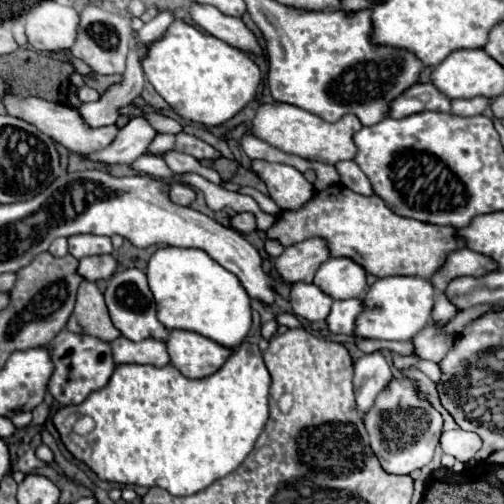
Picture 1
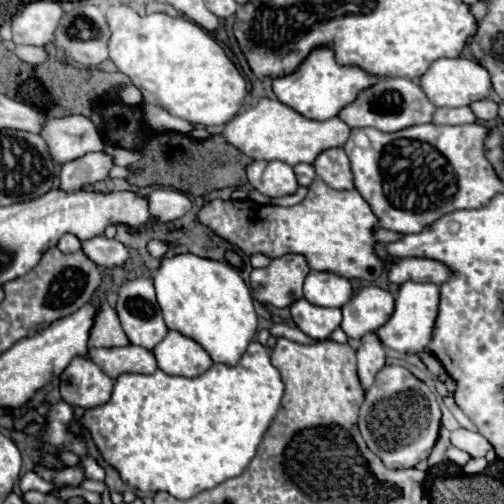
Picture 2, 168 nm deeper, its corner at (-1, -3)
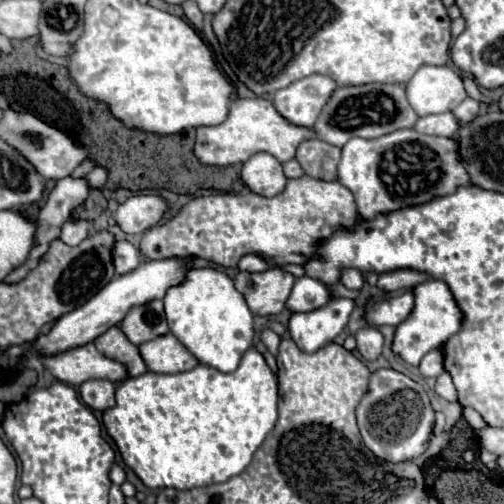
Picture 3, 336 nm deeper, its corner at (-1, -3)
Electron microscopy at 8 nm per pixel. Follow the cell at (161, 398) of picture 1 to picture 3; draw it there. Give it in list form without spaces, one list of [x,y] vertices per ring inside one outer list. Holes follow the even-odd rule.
[[[250,348],[242,356],[236,372],[230,374],[198,364],[188,372],[146,372],[120,382],[116,390],[116,406],[104,412],[104,426],[116,442],[124,462],[148,488],[190,490],[196,486],[226,482],[250,464],[252,454],[276,424],[276,402],[276,376],[264,362],[264,356],[256,348]]]

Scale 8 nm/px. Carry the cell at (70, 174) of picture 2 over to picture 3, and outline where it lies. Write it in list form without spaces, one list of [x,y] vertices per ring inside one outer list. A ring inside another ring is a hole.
[[[66,176],[66,178],[62,178],[62,180],[56,182],[54,190],[52,190],[50,196],[48,196],[46,206],[44,206],[44,208],[40,210],[40,214],[38,214],[38,220],[36,220],[36,236],[34,236],[34,244],[32,244],[32,250],[30,250],[26,262],[24,262],[22,266],[14,268],[14,270],[8,274],[8,276],[4,278],[4,284],[16,284],[18,280],[26,278],[26,274],[28,274],[32,268],[36,268],[36,266],[40,264],[40,260],[42,260],[44,254],[48,252],[50,242],[56,240],[56,238],[60,238],[60,228],[62,228],[62,224],[64,224],[66,220],[70,220],[72,210],[74,210],[76,206],[80,206],[80,204],[86,200],[88,192],[90,192],[90,190],[88,190],[88,184],[86,184],[86,180],[82,180],[82,178],[70,178],[70,176]]]

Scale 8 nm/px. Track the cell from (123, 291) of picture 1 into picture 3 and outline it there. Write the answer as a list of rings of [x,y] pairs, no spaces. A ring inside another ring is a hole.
[[[154,300],[144,306],[132,308],[122,320],[120,328],[126,334],[126,338],[136,346],[168,334],[168,324],[166,324],[162,302]]]

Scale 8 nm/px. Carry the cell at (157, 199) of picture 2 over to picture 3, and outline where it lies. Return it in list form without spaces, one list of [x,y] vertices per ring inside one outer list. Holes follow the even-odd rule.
[[[132,196],[118,206],[114,212],[116,224],[126,234],[138,234],[158,224],[166,212],[168,204],[160,196]]]

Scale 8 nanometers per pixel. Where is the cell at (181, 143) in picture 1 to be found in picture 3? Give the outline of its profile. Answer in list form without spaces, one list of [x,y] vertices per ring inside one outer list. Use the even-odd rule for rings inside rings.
[[[258,152],[250,160],[246,160],[242,164],[240,176],[246,186],[260,196],[276,196],[286,186],[282,164],[266,152]]]

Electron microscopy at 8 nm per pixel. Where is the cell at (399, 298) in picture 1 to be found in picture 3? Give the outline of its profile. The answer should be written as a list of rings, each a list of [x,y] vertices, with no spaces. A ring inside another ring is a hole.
[[[428,280],[428,282],[418,284],[414,288],[414,296],[416,296],[416,306],[414,306],[412,314],[402,324],[396,326],[392,350],[408,364],[418,366],[420,360],[430,350],[438,348],[440,344],[444,344],[450,336],[454,336],[458,332],[458,328],[462,326],[462,310],[458,308],[458,302],[454,300],[448,284],[440,282],[440,280]]]

